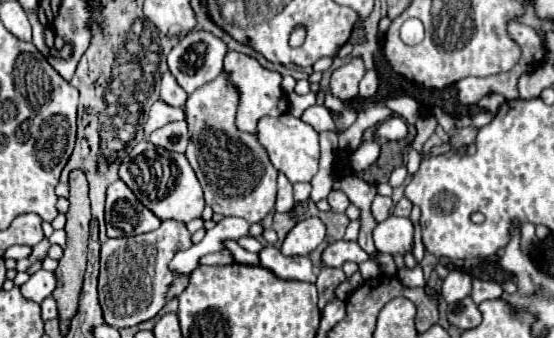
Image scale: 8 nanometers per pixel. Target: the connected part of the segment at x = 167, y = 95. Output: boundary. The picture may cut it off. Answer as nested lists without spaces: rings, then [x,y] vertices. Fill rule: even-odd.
[[[167,71],[161,79],[161,99],[173,107],[183,107],[187,93],[183,91],[183,87],[175,81],[175,77]]]

